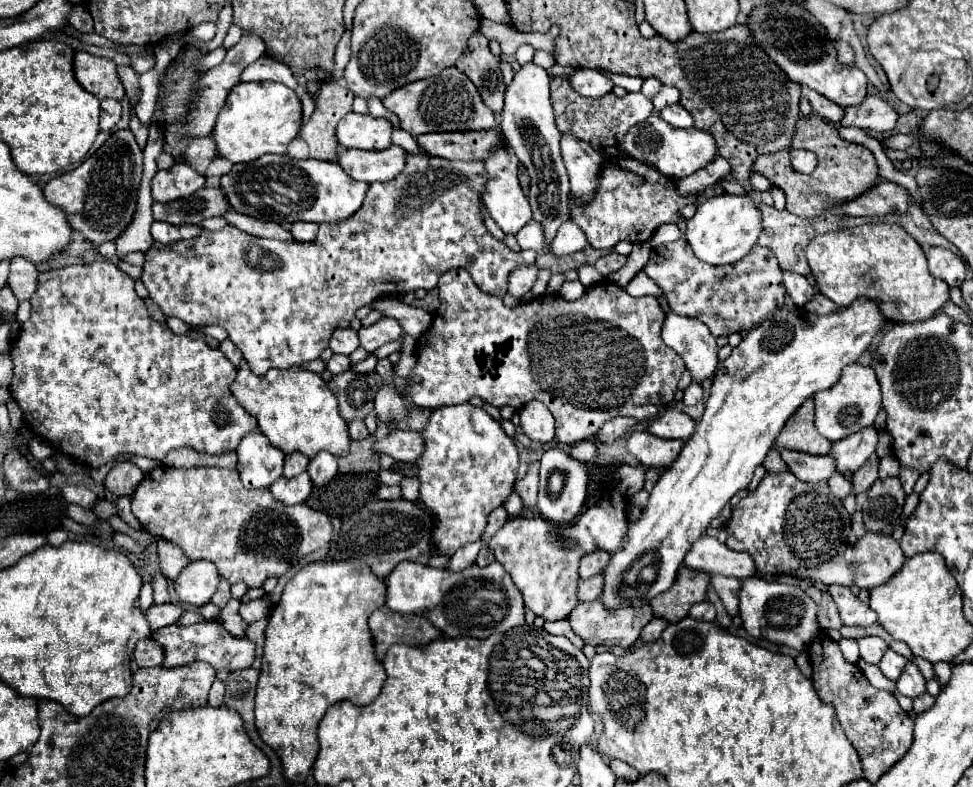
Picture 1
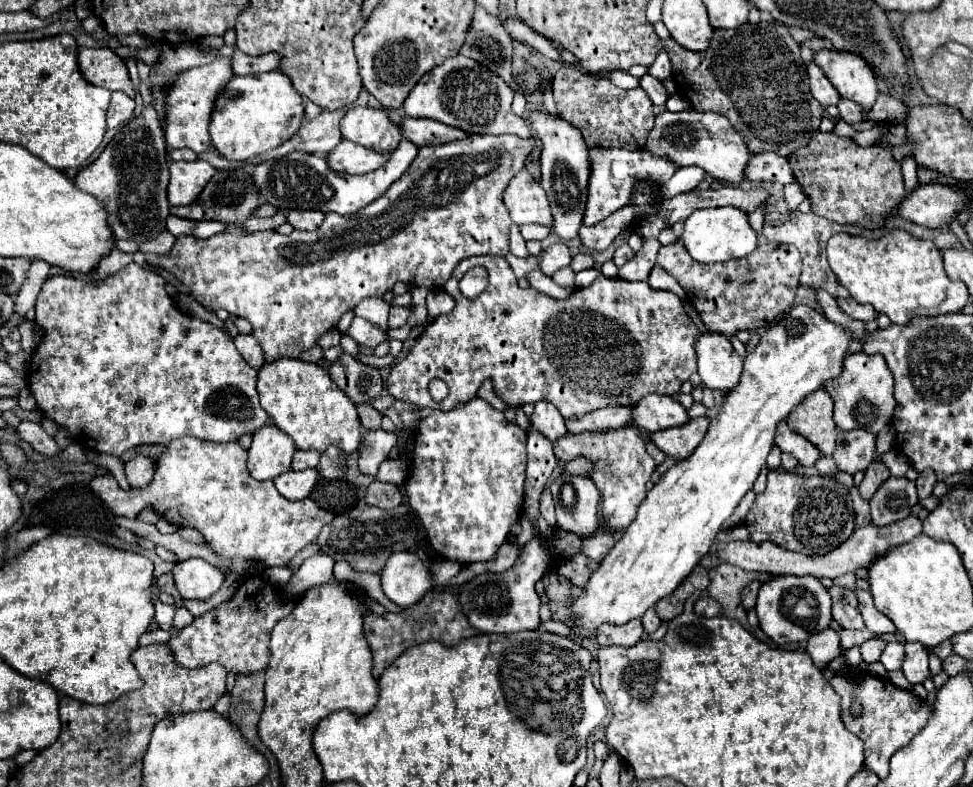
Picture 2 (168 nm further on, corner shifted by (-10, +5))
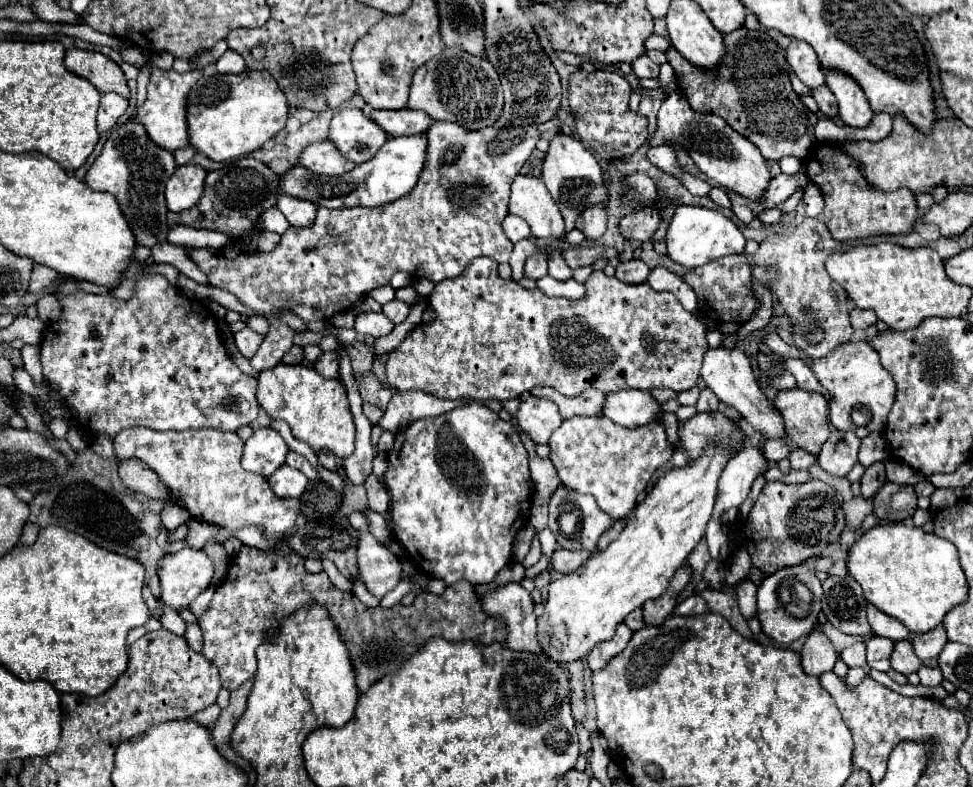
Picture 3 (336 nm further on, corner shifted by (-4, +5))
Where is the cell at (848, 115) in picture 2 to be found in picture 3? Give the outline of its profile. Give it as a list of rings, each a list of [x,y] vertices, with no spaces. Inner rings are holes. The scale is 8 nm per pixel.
[[[824,85],[812,91],[812,97],[816,99],[818,107],[822,113],[826,113],[828,117],[836,117],[838,115],[838,105],[836,105],[836,97],[832,95],[832,91]]]

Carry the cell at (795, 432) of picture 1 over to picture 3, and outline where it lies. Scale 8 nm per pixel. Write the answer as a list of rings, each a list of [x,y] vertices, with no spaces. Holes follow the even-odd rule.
[[[804,389],[780,391],[774,399],[786,425],[788,441],[812,455],[818,455],[832,429],[826,415],[826,399],[822,393]]]

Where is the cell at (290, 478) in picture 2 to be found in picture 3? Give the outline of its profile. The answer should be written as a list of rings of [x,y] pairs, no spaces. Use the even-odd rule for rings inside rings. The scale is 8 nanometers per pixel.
[[[282,465],[268,477],[268,483],[278,497],[300,497],[308,485],[308,479],[302,471]]]

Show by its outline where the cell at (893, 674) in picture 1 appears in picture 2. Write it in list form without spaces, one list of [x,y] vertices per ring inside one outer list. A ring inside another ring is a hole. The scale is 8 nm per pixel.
[[[900,641],[888,643],[880,655],[880,663],[886,667],[886,671],[896,671],[902,667],[902,653],[904,653],[904,645]]]

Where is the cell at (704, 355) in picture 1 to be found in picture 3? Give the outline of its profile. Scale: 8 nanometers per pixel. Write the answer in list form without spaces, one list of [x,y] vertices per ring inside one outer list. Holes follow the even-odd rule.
[[[708,349],[704,353],[704,361],[702,361],[702,371],[700,377],[704,381],[704,385],[708,389],[714,391],[714,395],[724,401],[726,405],[732,405],[738,413],[742,413],[742,417],[756,429],[760,431],[766,439],[786,439],[786,431],[784,431],[784,419],[778,413],[776,405],[762,393],[762,389],[758,387],[756,379],[754,379],[754,371],[750,365],[750,359],[738,351],[738,349]]]

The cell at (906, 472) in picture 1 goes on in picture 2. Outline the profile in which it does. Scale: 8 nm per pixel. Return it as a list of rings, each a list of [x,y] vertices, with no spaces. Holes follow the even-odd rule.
[[[922,471],[922,473],[918,475],[918,479],[916,479],[918,497],[920,497],[920,499],[930,497],[930,495],[932,495],[934,485],[936,485],[936,477],[934,477],[934,473],[930,473],[930,471]]]

